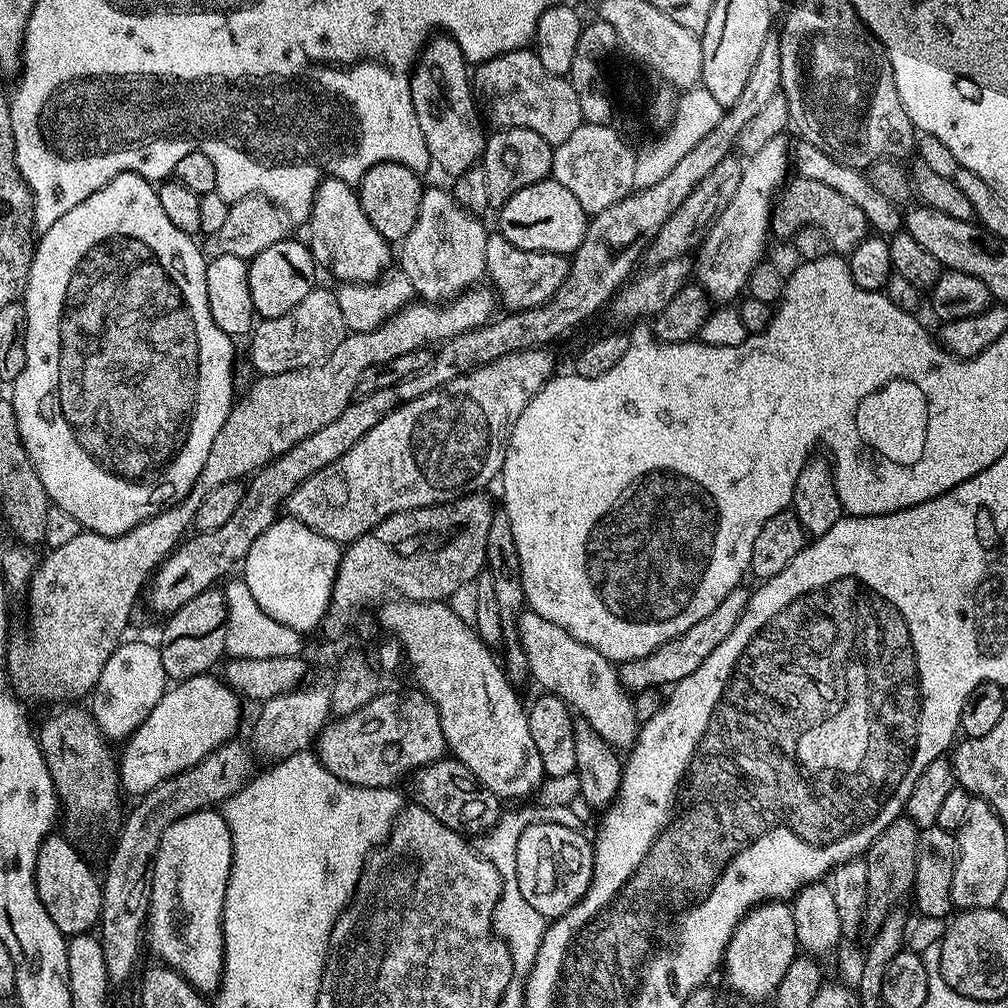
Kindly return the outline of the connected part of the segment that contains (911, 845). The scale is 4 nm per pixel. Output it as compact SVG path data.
M902 814L876 841L868 847L863 857L866 862L866 906L864 907L863 931L874 934L882 926L882 922L892 913L893 908L901 903L904 895L913 891L916 883L916 867L920 857L921 829L916 827L913 820Z

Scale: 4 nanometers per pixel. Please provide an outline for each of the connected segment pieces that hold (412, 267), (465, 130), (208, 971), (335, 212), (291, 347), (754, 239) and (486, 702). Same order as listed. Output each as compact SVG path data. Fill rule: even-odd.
M425 187L418 222L414 222L414 230L399 245L400 252L398 248L399 271L410 278L421 301L437 305L454 300L485 279L489 229L480 220L483 219L479 215L467 212L447 187Z
M436 34L424 45L422 51L417 55L412 69L410 94L414 102L414 114L418 118L418 126L422 130L422 138L428 147L431 163L435 167L437 164L442 171L449 172L449 177L452 178L461 176L466 170L477 167L478 161L484 155L485 125L482 123L481 113L478 111L478 105L472 95L469 65L456 40L451 36Z
M203 810L190 814L180 821L174 822L161 836L160 845L157 848L156 857L152 861L150 869L150 907L146 921L146 948L157 956L161 965L170 967L173 971L180 973L197 992L201 994L212 994L220 987L220 975L224 973L224 932L220 928L222 914L224 913L224 898L230 870L232 869L232 839L226 826L223 815L216 810Z
M331 178L321 179L312 199L312 212L308 216L306 227L308 227L306 243L317 265L321 269L329 268L337 276L337 281L349 284L371 284L373 280L380 279L385 272L389 271L391 264L388 263L391 260L393 263L394 252L393 249L392 252L388 249L391 248L389 241L384 240L382 234L374 230L374 226L370 226L370 218L366 218L362 210L357 189L346 182Z
M314 286L310 290L310 294L306 294L306 298L302 298L302 302L298 302L298 306L294 306L294 310L286 310L286 314L282 314L278 318L270 318L269 320L261 319L253 327L250 333L252 345L249 346L248 352L252 355L252 364L257 368L257 373L260 376L286 374L290 370L309 368L310 366L319 364L348 335L348 327L342 318L342 306L338 306L338 298L336 297L335 291L331 287L329 289L320 287Z
M781 134L771 138L762 150L743 161L742 182L734 198L695 249L695 283L700 285L709 301L717 305L727 305L732 299L735 301L748 287L750 270L761 263L764 243L770 240L774 201L790 176L790 143L786 137Z
M392 598L381 603L378 611L378 624L400 645L407 663L408 660L412 663L412 672L416 675L415 687L426 693L438 710L447 751L455 759L462 761L478 783L488 788L501 801L520 800L531 792L533 795L546 777L542 758L534 746L533 736L530 735L525 701L516 697L516 692L512 689L515 688L513 681L509 680L497 657L496 660L492 657L493 649L480 640L473 625L458 618L452 607L438 600Z

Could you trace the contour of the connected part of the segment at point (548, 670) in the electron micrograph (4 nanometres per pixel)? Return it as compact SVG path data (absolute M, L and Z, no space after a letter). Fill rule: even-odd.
M531 610L520 613L516 631L520 633L520 648L526 650L529 677L533 681L536 679L545 693L561 696L573 713L579 719L590 722L590 726L594 726L611 748L631 749L636 743L638 719L636 708L632 705L633 697L620 680L617 665L598 654L598 650L566 634L562 626L554 626L554 622Z

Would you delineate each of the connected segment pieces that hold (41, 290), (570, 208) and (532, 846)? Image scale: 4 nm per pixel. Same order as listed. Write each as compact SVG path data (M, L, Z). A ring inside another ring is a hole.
M133 172L118 174L109 184L102 186L94 194L90 194L90 198L86 198L86 202L78 202L78 206L74 206L74 210L66 210L66 214L62 214L62 218L58 218L58 222L54 222L54 226L43 229L41 236L44 237L41 240L39 237L35 241L32 265L28 271L28 284L22 293L22 303L26 310L26 366L22 370L22 374L18 374L18 378L11 381L10 384L10 388L12 388L10 399L18 422L18 434L22 438L22 446L26 450L38 478L42 478L42 486L46 490L49 501L55 507L57 504L70 519L77 520L81 529L97 532L103 536L120 536L134 526L141 524L143 520L148 520L151 516L157 516L159 512L165 512L173 504L179 504L183 496L194 486L198 474L202 474L202 466L206 466L210 446L214 446L214 438L218 438L218 430L222 430L226 418L232 412L234 403L234 395L232 396L232 344L234 344L234 340L233 337L226 335L222 330L218 330L218 326L210 314L210 302L206 298L206 270L208 265L201 245L199 243L195 244L197 241L193 237L182 234L182 230L178 230L178 226L174 226L174 222L170 222L170 218L166 218L166 210L162 210L160 194L154 187L153 181L142 178Z
M551 178L534 182L534 186L526 186L526 190L518 190L505 204L499 205L501 232L514 246L522 246L522 250L538 250L539 252L562 252L571 254L582 246L582 238L586 238L589 215L582 210L582 205L566 186L562 186Z
M548 818L541 819L539 824L531 824L526 826L526 830L522 830L522 838L518 838L518 890L522 890L522 898L526 898L526 902L530 902L530 906L534 906L534 910L538 910L538 914L542 914L546 918L555 918L566 914L586 894L591 881L592 846L589 837L584 837L582 833L575 832L574 829L567 828L564 824L551 824Z

